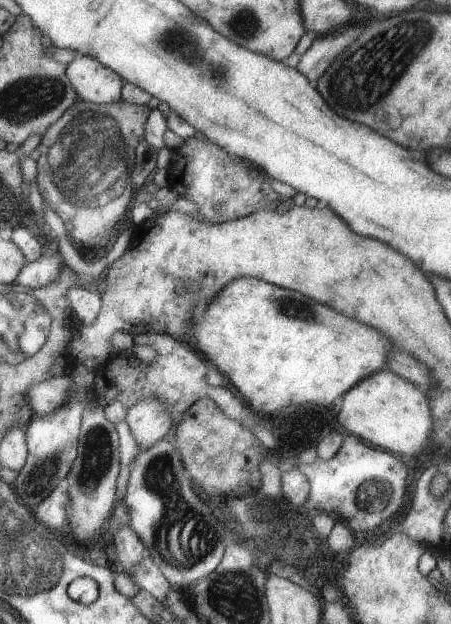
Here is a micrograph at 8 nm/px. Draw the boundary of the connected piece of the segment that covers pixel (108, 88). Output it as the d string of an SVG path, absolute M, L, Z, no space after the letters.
M80 54L68 67L81 98L97 104L113 104L124 98L126 80L97 57Z

